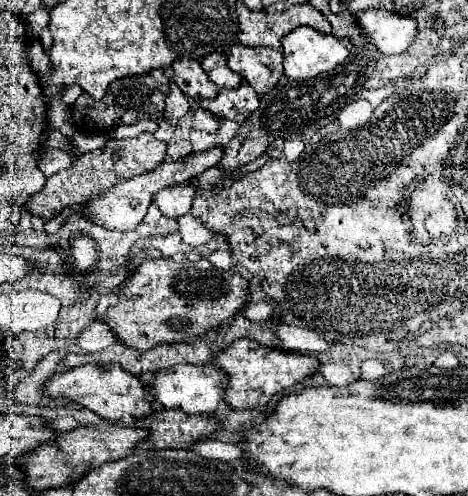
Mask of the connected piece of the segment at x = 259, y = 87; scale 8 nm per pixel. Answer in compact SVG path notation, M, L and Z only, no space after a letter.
M232 46L228 54L228 66L240 74L256 94L270 92L278 80L284 76L282 66L284 54L274 48L248 48L248 46Z

